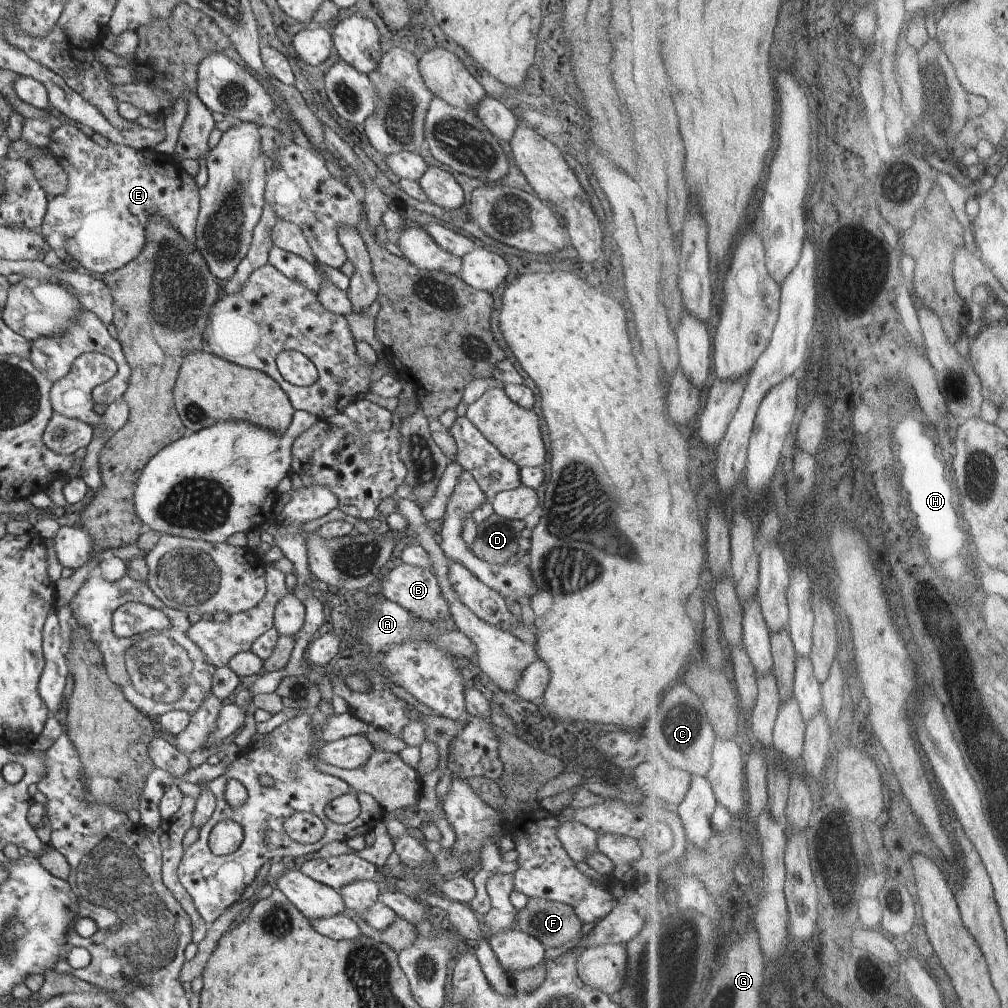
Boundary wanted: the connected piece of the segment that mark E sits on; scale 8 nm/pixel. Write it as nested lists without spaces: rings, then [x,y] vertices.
[[[62,124],[59,128],[54,129],[51,132],[48,150],[50,150],[50,153],[56,160],[58,160],[60,166],[66,171],[69,179],[66,192],[63,192],[61,195],[56,195],[52,200],[47,201],[47,211],[39,230],[44,235],[45,240],[48,241],[51,248],[62,254],[62,256],[70,256],[70,260],[74,260],[74,266],[81,264],[86,270],[104,274],[122,268],[142,252],[142,249],[147,243],[145,231],[146,225],[152,217],[157,217],[158,215],[162,216],[162,218],[165,218],[167,221],[170,221],[170,224],[173,224],[174,228],[188,242],[194,242],[196,234],[195,228],[197,227],[197,218],[199,215],[199,188],[196,183],[194,183],[194,177],[190,176],[186,171],[179,167],[179,163],[176,162],[173,156],[165,157],[164,154],[158,153],[155,150],[136,150],[130,147],[117,145],[116,143],[111,143],[109,146],[102,147],[94,142],[92,138],[82,133],[76,126],[72,126],[72,124]]]

